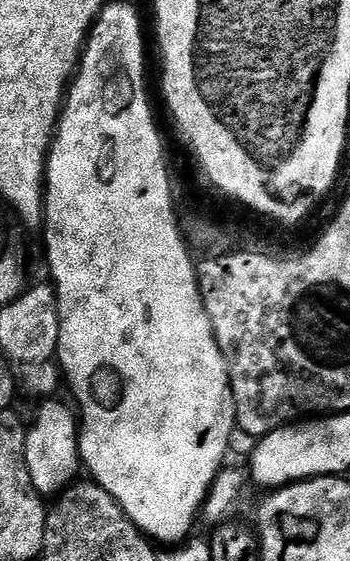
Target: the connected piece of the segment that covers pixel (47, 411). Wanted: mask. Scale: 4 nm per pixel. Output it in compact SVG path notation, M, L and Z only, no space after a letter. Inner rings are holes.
M48 400L32 420L24 436L24 459L35 490L44 498L52 498L66 490L77 479L82 461L79 452L77 417L58 400Z

